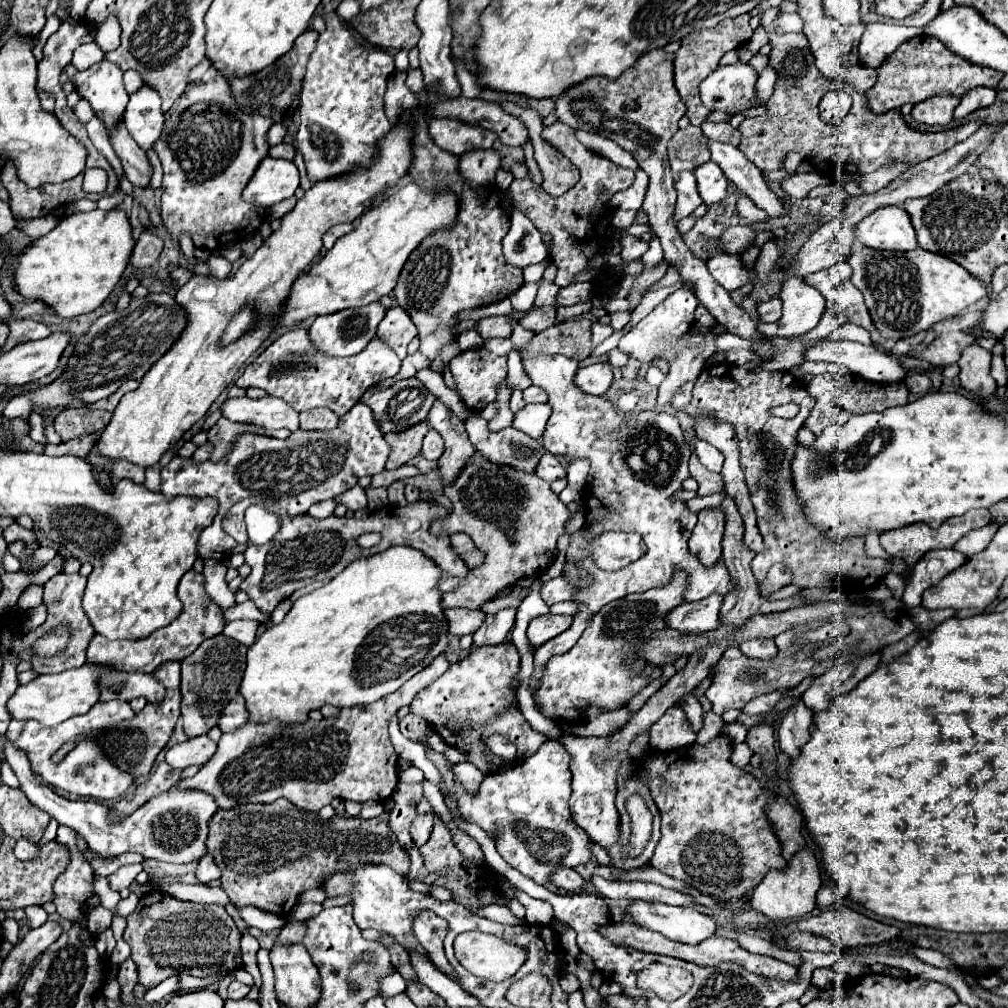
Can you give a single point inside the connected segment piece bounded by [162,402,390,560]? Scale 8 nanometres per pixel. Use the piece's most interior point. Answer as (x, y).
(292, 474)

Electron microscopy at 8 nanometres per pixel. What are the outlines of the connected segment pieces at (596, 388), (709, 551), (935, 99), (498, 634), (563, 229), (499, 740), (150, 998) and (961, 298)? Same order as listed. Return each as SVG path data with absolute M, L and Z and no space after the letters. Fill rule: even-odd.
M590 364L576 372L574 384L580 388L580 392L604 394L612 384L612 370L606 364Z
M720 508L700 510L698 524L690 538L690 554L700 556L702 566L714 566L722 556L722 536L724 536L724 512Z
M932 96L912 108L912 118L928 126L946 126L952 122L952 112L958 102L956 96Z
M506 608L506 610L500 610L498 614L486 616L488 620L472 636L474 638L472 648L482 648L482 646L490 646L490 644L502 644L504 638L508 636L508 630L514 624L514 616L516 616L514 608Z
M554 122L551 126L546 126L541 136L557 147L580 170L580 180L560 198L552 198L544 190L536 190L530 178L514 180L510 184L510 196L512 196L514 208L522 208L522 212L526 212L526 216L530 216L530 220L534 222L534 226L542 234L552 236L552 254L550 254L550 258L560 268L560 272L556 276L556 284L558 286L568 286L576 272L588 270L588 258L580 252L580 244L586 238L590 238L592 234L602 234L606 230L604 216L590 216L590 212L592 210L602 210L608 204L608 200L610 200L610 196L614 192L626 190L634 182L634 172L616 166L612 160L608 160L604 156L590 154L576 140L575 130L570 126L566 126L566 124L562 124L562 122ZM598 190L606 190L604 200L598 198Z
M490 736L488 746L504 762L514 762L516 760L516 746L512 742L508 742L504 736Z
M173 975L164 980L155 988L146 991L144 994L144 999L148 1003L158 1002L166 995L176 991L177 986L178 986L178 975Z
M858 248L850 254L852 284L864 294L866 308L880 332L888 338L914 336L932 324L956 316L966 306L986 296L986 284L970 276L966 268L954 260L926 252L922 248L910 252L874 252L874 248Z

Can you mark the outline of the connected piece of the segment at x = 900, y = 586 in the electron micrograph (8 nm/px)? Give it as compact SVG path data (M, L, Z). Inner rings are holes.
M889 573L884 578L884 583L893 591L894 598L901 599L906 586L901 576Z

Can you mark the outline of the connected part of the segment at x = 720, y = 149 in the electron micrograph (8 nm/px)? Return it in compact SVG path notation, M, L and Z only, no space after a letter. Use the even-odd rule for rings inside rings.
M708 140L708 150L710 150L710 160L716 162L726 174L726 178L738 190L750 196L758 208L762 208L768 216L784 214L778 196L770 192L770 188L766 186L762 172L754 168L754 164L750 164L750 160L746 160L746 156L742 156L742 152L738 152L736 146Z

